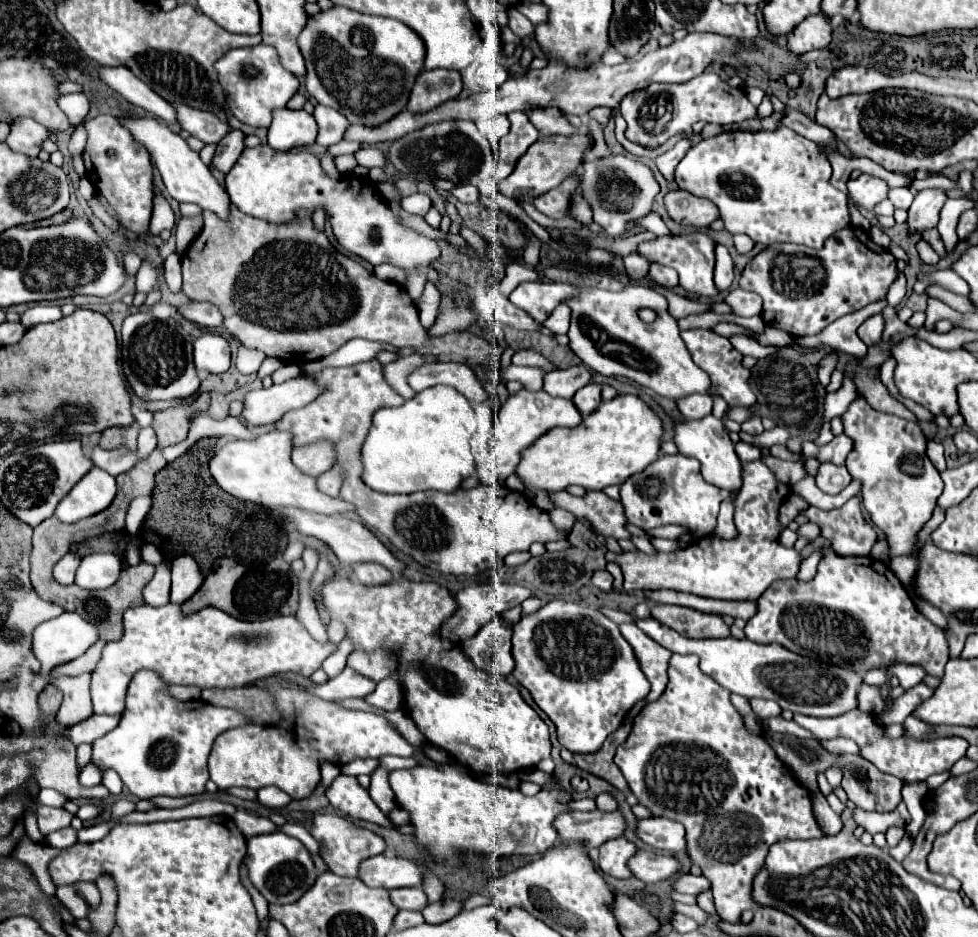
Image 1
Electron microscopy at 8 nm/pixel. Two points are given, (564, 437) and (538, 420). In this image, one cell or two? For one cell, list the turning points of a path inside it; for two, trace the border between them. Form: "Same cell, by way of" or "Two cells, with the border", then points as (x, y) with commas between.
Two cells, with the border (520, 456), (520, 453), (524, 452), (528, 447), (532, 447), (549, 430), (556, 429), (556, 427), (574, 428), (580, 425), (582, 417)

